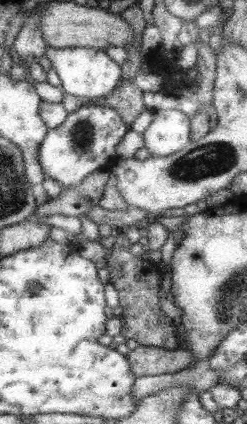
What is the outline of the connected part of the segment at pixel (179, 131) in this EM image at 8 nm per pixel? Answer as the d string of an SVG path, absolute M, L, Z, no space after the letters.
M179 110L154 112L152 122L143 132L144 147L153 157L164 157L180 151L191 142L189 116Z

